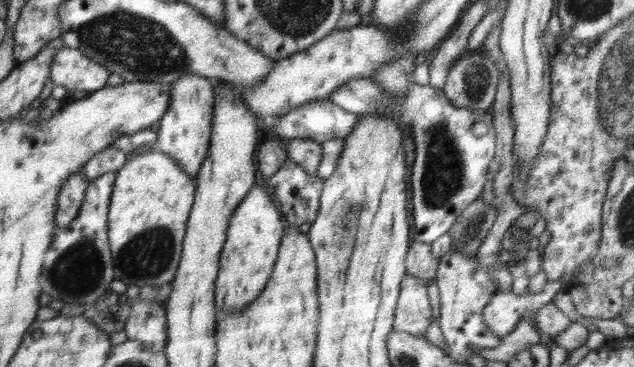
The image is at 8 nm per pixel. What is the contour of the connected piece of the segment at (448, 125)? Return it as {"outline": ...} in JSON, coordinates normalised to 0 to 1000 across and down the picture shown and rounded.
{"outline":[[[562,210],[552,215],[546,229],[524,248],[519,278],[530,283],[536,297],[562,313],[599,313],[599,308],[621,308],[628,319],[631,351],[637,357],[642,346],[650,354],[650,376],[656,398],[656,425],[650,447],[650,578],[653,610],[647,649],[651,657],[681,662],[688,649],[703,638],[710,616],[719,605],[719,589],[726,589],[741,550],[748,550],[757,534],[773,439],[782,420],[782,354],[778,341],[776,297],[767,300],[733,300],[719,294],[710,270],[700,259],[696,240],[651,226],[647,245],[637,256],[637,267],[612,267],[606,245],[585,213]]]}

